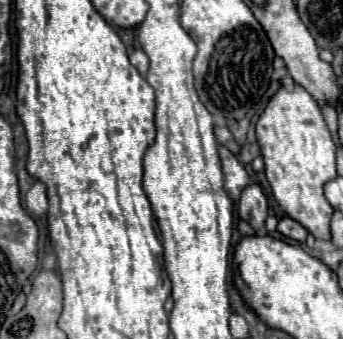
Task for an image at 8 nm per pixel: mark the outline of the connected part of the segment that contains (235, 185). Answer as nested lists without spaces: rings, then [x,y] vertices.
[[[218,147],[220,151],[220,159],[222,159],[222,171],[224,171],[224,189],[230,195],[232,201],[238,201],[242,189],[248,185],[250,177],[244,169],[244,165],[226,149],[226,147]]]

